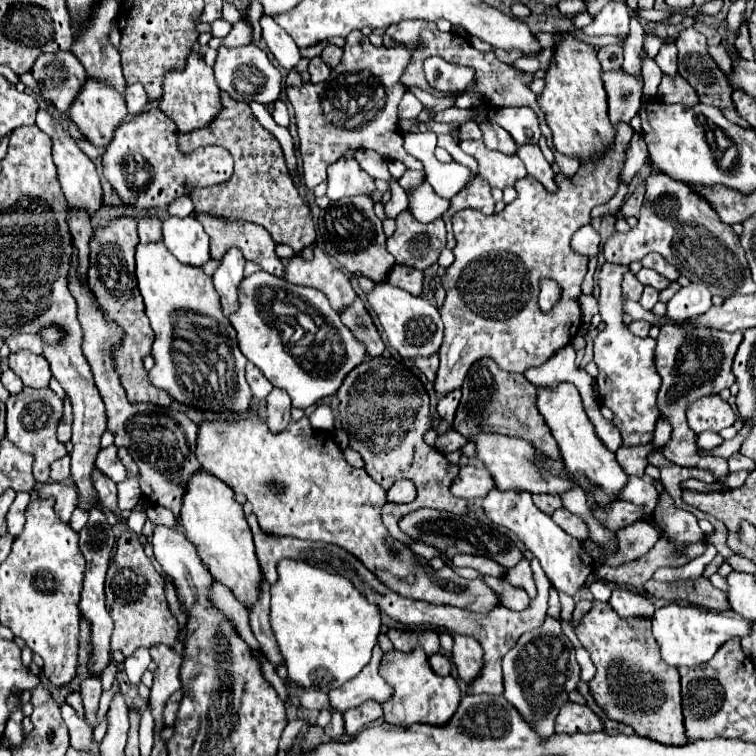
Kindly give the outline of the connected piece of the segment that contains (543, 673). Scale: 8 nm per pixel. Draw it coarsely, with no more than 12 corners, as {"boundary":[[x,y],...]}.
{"boundary":[[560,621],[502,659],[504,697],[542,739],[580,683]]}

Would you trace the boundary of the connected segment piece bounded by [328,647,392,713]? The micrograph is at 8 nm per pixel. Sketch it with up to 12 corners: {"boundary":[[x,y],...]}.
{"boundary":[[380,647],[368,667],[328,693],[330,705],[344,713],[368,699],[382,703],[392,689],[378,673]]}

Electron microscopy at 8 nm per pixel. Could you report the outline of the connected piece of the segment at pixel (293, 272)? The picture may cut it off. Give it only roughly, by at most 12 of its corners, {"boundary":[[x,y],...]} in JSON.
{"boundary":[[320,247],[286,261],[284,279],[322,291],[336,311],[356,297]]}

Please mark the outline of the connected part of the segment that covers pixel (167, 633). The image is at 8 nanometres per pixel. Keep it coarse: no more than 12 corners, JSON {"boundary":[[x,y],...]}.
{"boundary":[[122,533],[106,573],[112,651],[174,647],[166,583]]}

